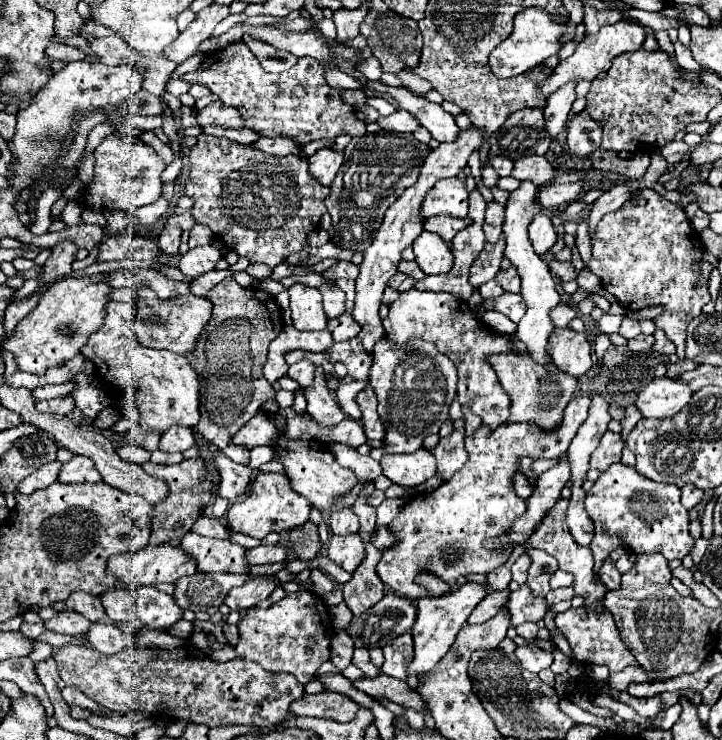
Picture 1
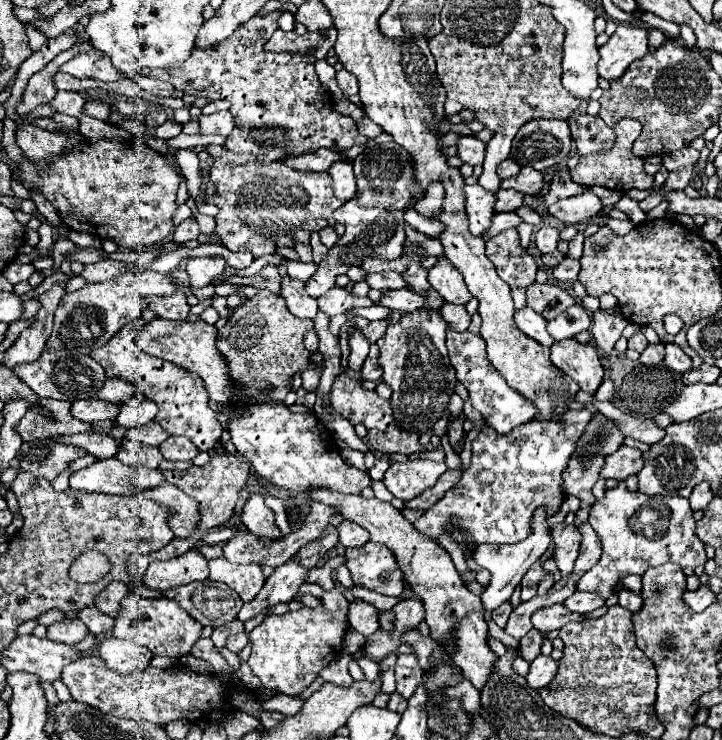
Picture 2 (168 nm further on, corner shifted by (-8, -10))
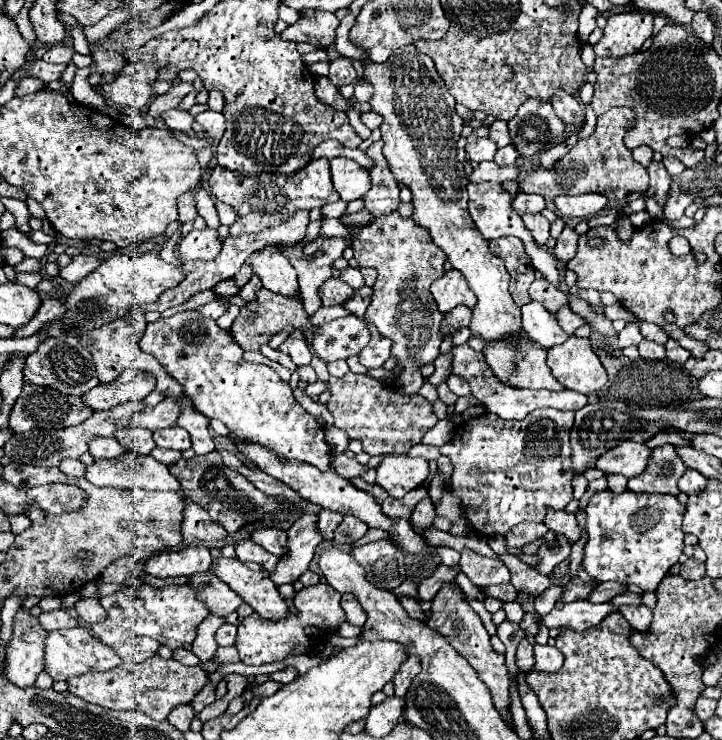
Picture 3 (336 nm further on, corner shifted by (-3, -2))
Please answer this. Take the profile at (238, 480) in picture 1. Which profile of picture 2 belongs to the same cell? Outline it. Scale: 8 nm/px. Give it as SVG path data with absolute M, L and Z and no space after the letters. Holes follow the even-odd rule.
M252 494L248 498L244 510L240 512L240 520L256 536L272 538L272 540L282 538L282 532L274 524L274 512L264 504L264 500L258 494ZM260 506L262 506L262 510L260 510Z

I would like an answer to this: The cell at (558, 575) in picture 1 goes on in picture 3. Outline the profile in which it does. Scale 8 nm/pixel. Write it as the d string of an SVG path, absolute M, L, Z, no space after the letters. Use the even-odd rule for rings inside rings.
M629 490L623 494L597 492L587 506L589 542L583 560L587 574L599 582L615 580L655 592L657 584L683 554L683 514L685 506L675 496L635 494Z

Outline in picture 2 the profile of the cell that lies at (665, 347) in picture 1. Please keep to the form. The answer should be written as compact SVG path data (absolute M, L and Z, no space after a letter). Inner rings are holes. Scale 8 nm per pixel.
M666 344L664 364L676 372L686 372L692 368L692 360L676 344Z

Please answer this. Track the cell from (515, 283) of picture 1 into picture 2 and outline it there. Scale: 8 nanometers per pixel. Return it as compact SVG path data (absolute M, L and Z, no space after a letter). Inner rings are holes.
M534 282L530 284L530 288L526 288L526 298L528 298L528 306L546 320L556 318L566 308L576 304L576 300L556 284Z

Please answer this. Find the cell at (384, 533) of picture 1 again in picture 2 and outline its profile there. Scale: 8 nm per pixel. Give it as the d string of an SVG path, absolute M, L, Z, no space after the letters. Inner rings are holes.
M312 490L308 492L312 500L338 506L340 514L348 520L360 524L364 530L370 532L370 540L374 544L382 544L390 548L394 558L398 560L398 568L404 574L404 580L410 584L412 592L424 602L426 608L426 624L430 626L430 636L434 640L444 642L450 634L454 634L456 628L456 640L458 648L454 654L454 664L462 668L464 678L468 678L478 690L486 684L492 664L496 660L496 654L486 644L488 624L482 616L482 606L478 596L468 592L464 582L460 580L460 574L450 558L450 554L432 538L426 538L414 530L414 526L402 516L400 510L396 510L392 504L378 502L378 498L366 500L362 496L346 496L338 492L328 490ZM346 504L346 506L344 506Z

